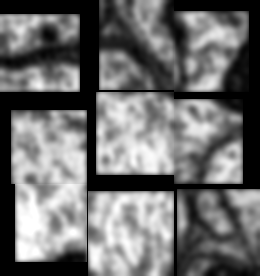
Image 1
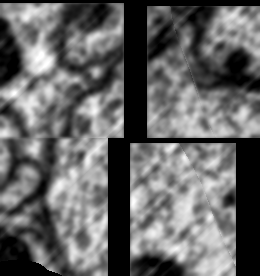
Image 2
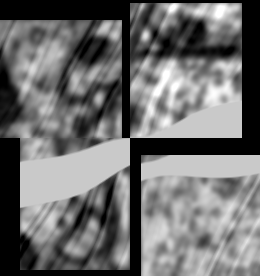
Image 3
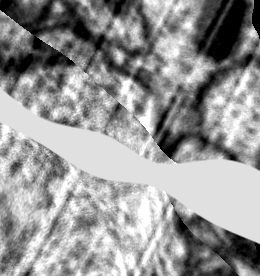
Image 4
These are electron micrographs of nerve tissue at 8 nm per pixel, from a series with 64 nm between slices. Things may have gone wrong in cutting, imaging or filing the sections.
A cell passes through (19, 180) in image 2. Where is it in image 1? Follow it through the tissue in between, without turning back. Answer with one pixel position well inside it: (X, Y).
(209, 206)

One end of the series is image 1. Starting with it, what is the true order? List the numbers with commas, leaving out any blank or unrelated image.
1, 2, 4, 3

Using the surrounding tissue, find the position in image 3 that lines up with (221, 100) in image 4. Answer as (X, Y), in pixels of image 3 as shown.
(37, 143)

